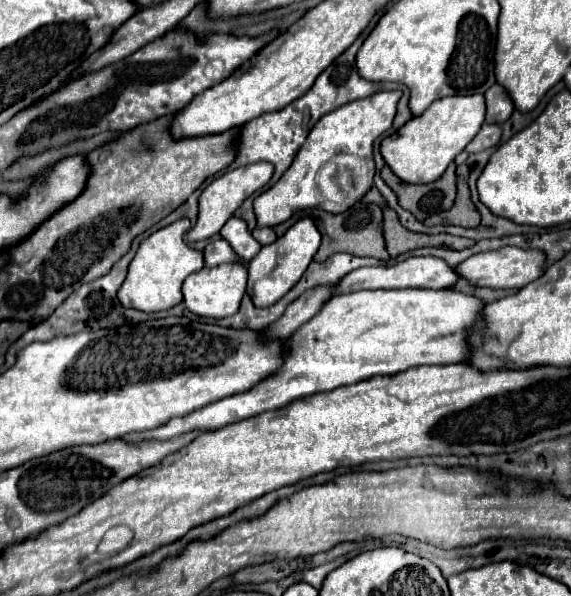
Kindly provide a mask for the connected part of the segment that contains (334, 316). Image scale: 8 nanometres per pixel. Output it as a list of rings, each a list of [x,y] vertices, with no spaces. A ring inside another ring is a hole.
[[[407,289],[407,291],[355,291],[347,295],[333,295],[329,301],[323,303],[323,307],[313,315],[303,327],[299,327],[289,339],[285,339],[287,351],[283,351],[283,365],[271,373],[267,379],[259,381],[255,387],[249,391],[243,391],[243,395],[229,395],[225,399],[219,399],[215,403],[209,403],[207,407],[201,407],[197,411],[191,411],[189,415],[169,419],[165,425],[151,429],[151,431],[141,431],[141,433],[131,433],[123,435],[121,441],[129,445],[139,445],[141,441],[169,441],[173,437],[191,433],[191,431],[217,431],[225,425],[255,417],[265,411],[275,411],[291,401],[297,401],[301,397],[313,395],[313,393],[323,393],[323,391],[333,391],[343,385],[353,385],[365,379],[371,379],[375,375],[395,375],[401,371],[407,371],[411,367],[421,367],[421,365],[451,365],[451,363],[461,363],[467,359],[469,347],[467,347],[467,329],[481,317],[483,303],[477,297],[463,295],[451,289],[435,291],[435,289]]]

